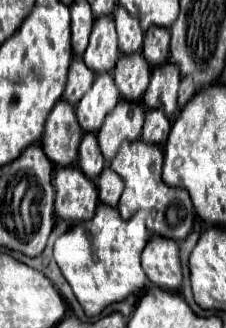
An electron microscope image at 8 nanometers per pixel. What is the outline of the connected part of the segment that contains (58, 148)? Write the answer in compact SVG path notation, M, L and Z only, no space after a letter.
M60 99L48 115L40 143L54 165L74 165L78 159L78 145L82 135L84 133L76 121L74 107L66 99Z

